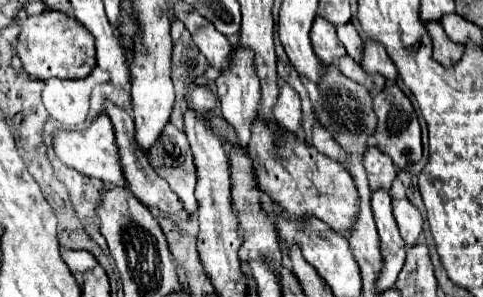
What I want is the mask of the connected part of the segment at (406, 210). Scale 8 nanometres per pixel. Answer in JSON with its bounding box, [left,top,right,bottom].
[391,197,423,245]

